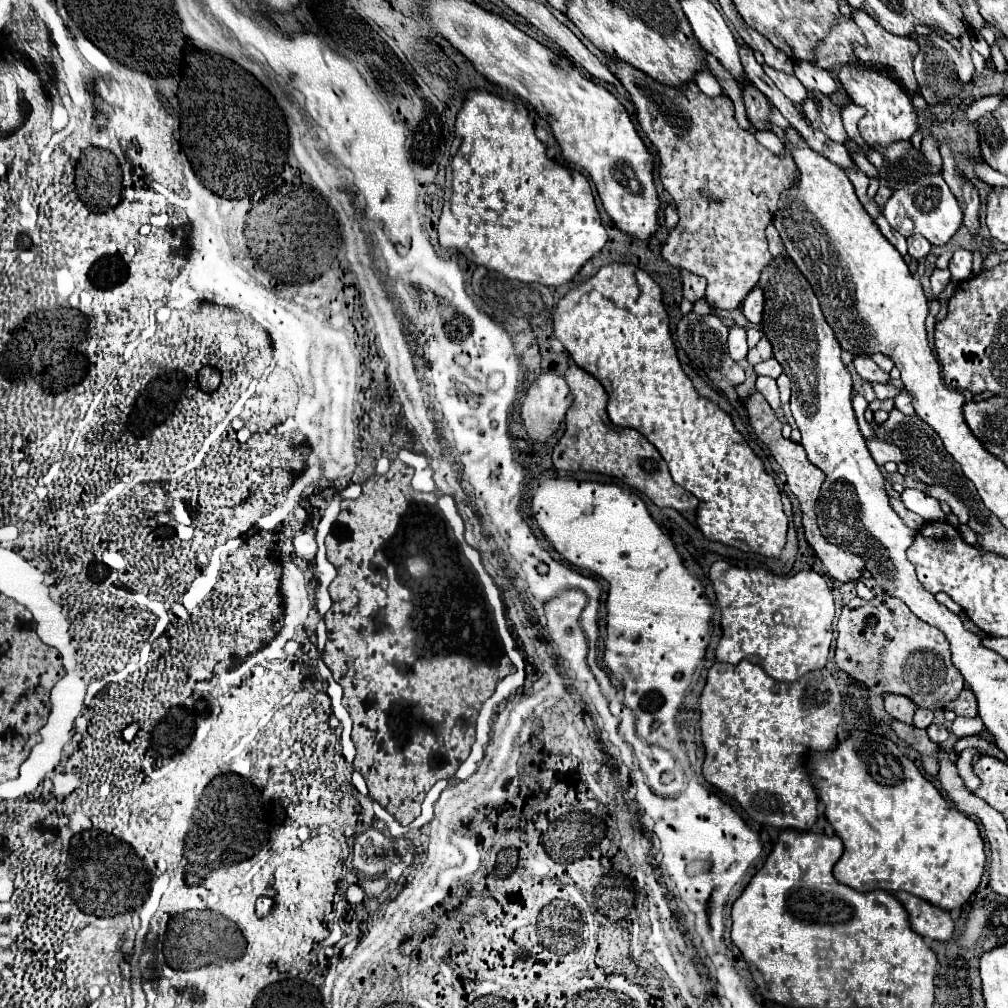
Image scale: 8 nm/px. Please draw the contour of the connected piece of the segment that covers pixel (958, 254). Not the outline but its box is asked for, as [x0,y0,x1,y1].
[949,250,972,281]

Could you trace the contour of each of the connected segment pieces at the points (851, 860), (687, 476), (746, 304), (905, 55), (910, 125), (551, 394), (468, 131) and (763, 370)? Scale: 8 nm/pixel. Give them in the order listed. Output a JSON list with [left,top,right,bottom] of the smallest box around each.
[[808,732,986,912],[554,264,788,558],[742,286,764,322],[852,10,918,92],[840,66,918,146],[522,372,572,442],[438,90,608,286],[754,358,782,378]]

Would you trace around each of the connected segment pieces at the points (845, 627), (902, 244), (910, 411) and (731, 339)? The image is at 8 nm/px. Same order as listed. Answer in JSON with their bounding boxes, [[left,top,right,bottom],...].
[[834,592,964,710],[876,214,906,256],[894,390,916,416],[728,326,748,362]]

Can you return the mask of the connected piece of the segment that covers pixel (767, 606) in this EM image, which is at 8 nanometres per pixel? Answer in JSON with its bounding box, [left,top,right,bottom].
[710,560,834,682]

